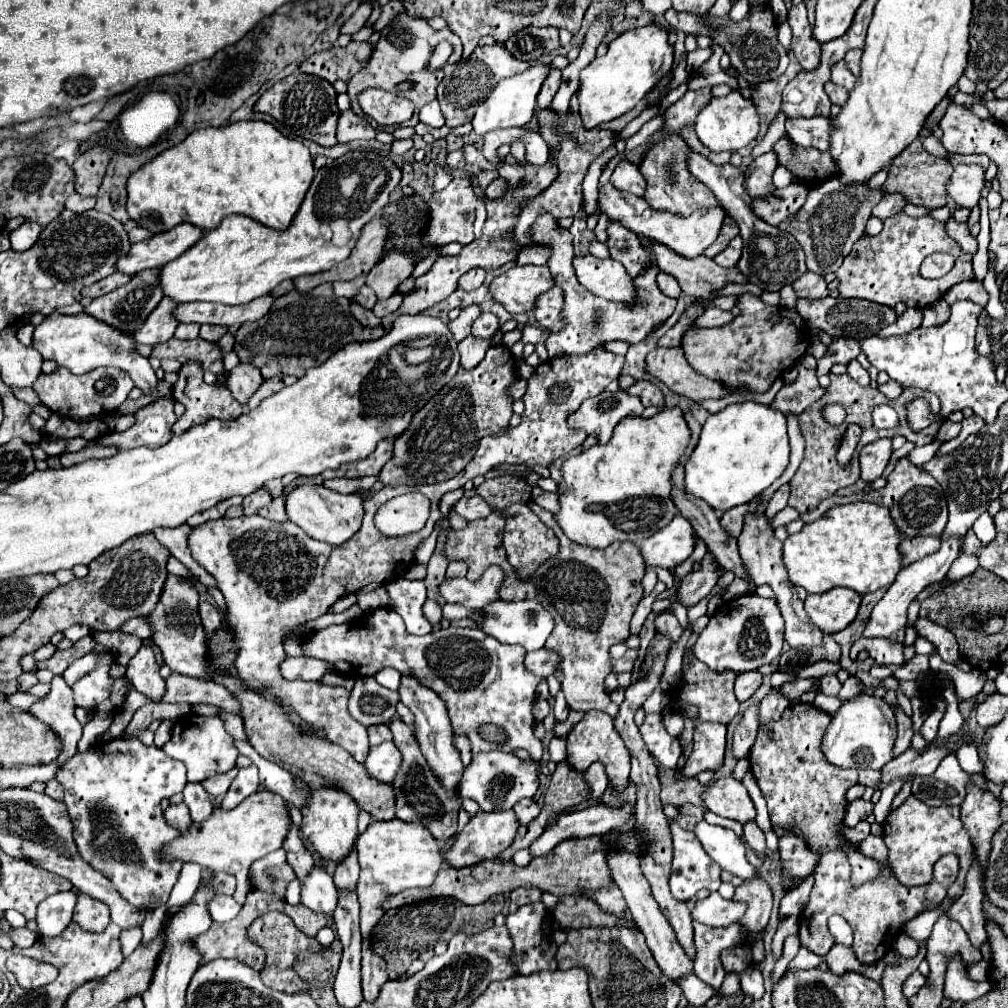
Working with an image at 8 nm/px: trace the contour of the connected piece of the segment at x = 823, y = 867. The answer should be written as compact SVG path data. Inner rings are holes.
M845 849L827 851L815 869L815 885L809 897L807 907L799 915L799 939L801 945L807 945L815 955L825 957L829 949L835 945L835 937L827 929L827 919L831 915L841 915L847 919L847 923L853 929L855 935L855 953L857 959L865 965L871 965L879 961L887 953L887 935L889 945L893 937L897 935L897 929L913 915L923 911L923 899L929 899L933 903L941 903L947 895L947 889L955 883L959 873L959 859L957 855L949 853L941 857L933 867L933 879L927 885L914 886L910 889L903 887L895 875L889 871L887 865L883 865L881 875L865 885L853 887L851 885L851 865L847 859Z

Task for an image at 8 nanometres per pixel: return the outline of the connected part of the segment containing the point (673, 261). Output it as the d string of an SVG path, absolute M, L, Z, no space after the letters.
M639 237L639 239L641 239L643 249L655 255L655 261L657 261L659 269L665 271L665 273L669 273L669 275L673 275L673 277L679 281L683 293L687 293L687 295L691 295L691 297L697 297L697 299L699 299L699 297L701 297L701 299L711 299L709 293L711 293L713 289L721 289L721 287L727 285L727 283L745 283L745 277L743 277L741 273L737 273L737 269L719 267L713 259L709 259L709 257L705 257L705 255L699 255L699 257L689 259L689 257L683 257L683 255L675 253L673 249L669 249L669 247L663 245L663 243L651 241L649 237Z

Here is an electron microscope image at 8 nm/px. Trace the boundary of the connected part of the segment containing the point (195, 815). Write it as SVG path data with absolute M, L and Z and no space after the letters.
M187 783L187 787L183 789L183 795L185 795L185 805L191 811L193 823L195 821L203 823L213 813L211 797L209 797L209 793L205 791L205 787L201 783Z

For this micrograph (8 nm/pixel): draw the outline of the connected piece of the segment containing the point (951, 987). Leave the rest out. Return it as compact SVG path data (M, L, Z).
M953 955L945 973L945 985L943 985L943 997L951 1003L971 1003L985 995L991 989L989 981L973 981L967 975L967 967L961 961L961 957Z

